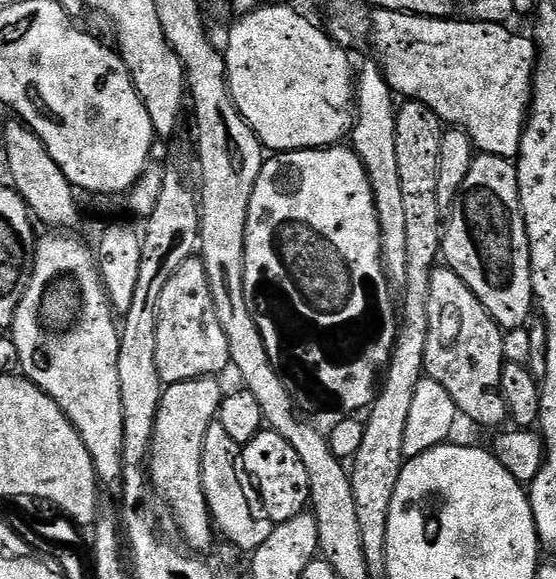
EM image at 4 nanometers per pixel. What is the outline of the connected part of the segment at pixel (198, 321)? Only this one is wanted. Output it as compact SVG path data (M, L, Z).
M189 258L181 265L181 269L173 273L173 277L169 277L169 281L165 281L165 289L161 289L161 301L157 301L157 373L165 385L219 377L223 370L228 370L230 361L229 341L225 341L221 321L217 321L217 313L213 309L213 297L209 293L202 258Z

